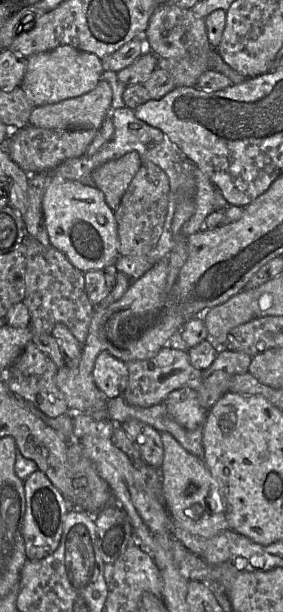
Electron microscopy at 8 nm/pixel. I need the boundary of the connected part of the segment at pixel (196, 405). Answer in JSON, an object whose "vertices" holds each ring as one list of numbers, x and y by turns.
{"vertices":[[183,387,168,394,163,404,169,416,188,431,204,426,208,410,199,403,195,389]]}

